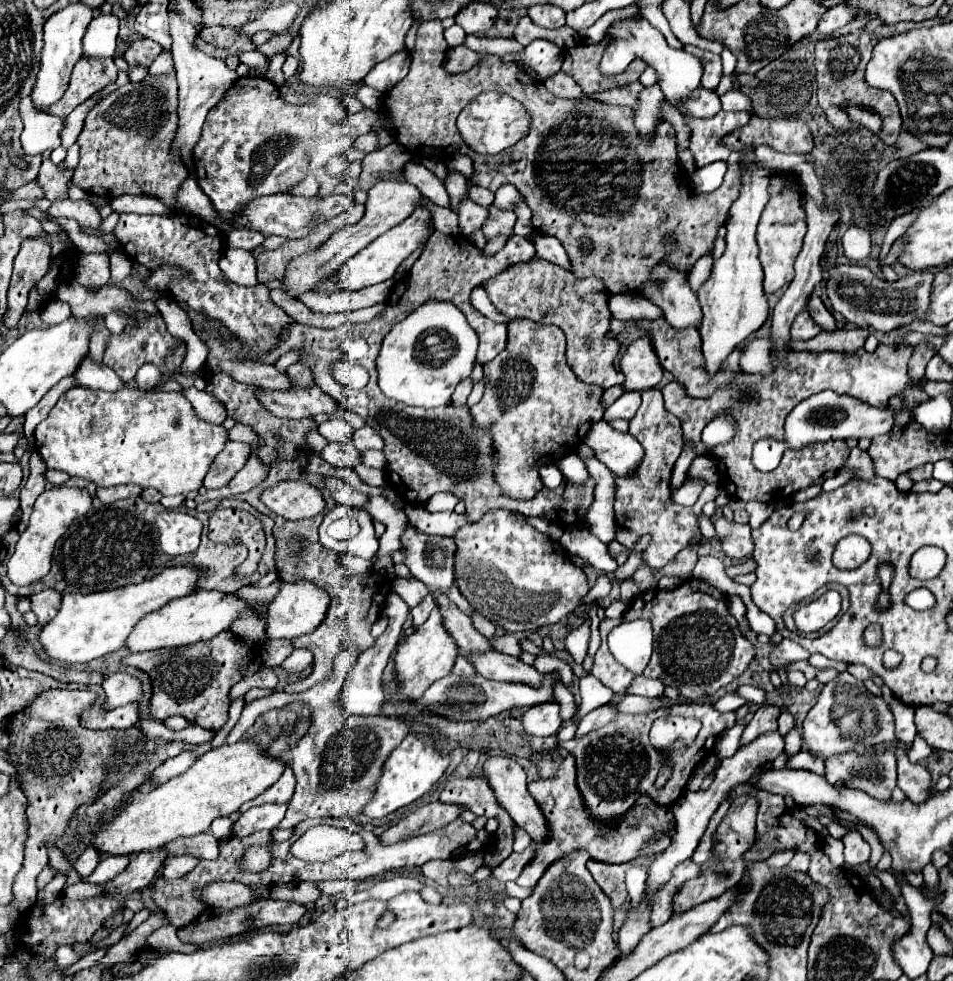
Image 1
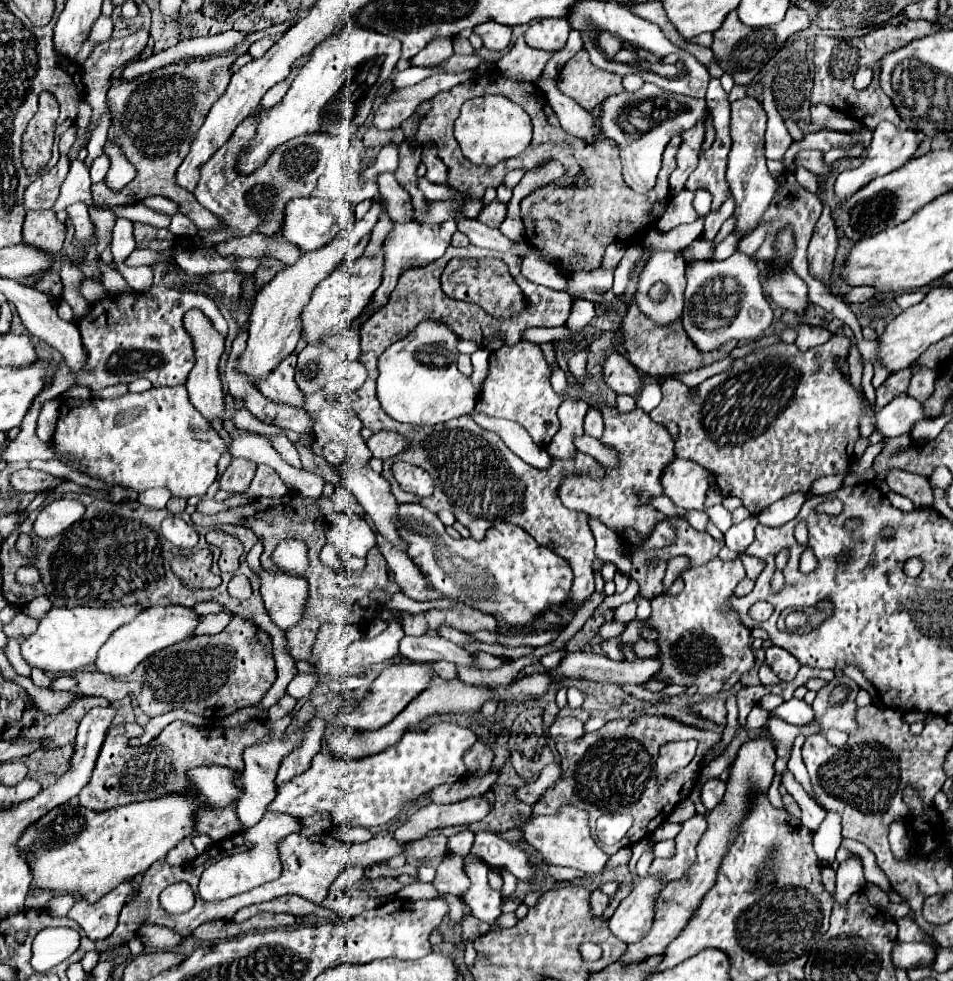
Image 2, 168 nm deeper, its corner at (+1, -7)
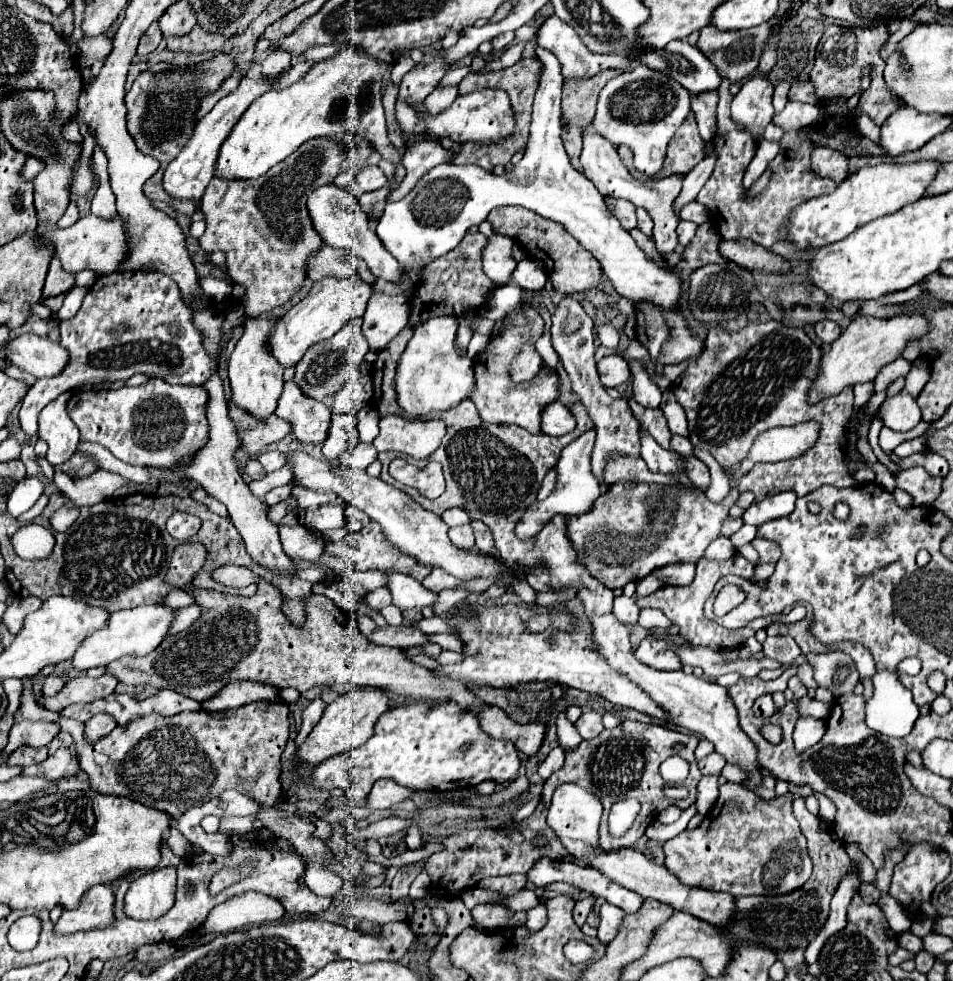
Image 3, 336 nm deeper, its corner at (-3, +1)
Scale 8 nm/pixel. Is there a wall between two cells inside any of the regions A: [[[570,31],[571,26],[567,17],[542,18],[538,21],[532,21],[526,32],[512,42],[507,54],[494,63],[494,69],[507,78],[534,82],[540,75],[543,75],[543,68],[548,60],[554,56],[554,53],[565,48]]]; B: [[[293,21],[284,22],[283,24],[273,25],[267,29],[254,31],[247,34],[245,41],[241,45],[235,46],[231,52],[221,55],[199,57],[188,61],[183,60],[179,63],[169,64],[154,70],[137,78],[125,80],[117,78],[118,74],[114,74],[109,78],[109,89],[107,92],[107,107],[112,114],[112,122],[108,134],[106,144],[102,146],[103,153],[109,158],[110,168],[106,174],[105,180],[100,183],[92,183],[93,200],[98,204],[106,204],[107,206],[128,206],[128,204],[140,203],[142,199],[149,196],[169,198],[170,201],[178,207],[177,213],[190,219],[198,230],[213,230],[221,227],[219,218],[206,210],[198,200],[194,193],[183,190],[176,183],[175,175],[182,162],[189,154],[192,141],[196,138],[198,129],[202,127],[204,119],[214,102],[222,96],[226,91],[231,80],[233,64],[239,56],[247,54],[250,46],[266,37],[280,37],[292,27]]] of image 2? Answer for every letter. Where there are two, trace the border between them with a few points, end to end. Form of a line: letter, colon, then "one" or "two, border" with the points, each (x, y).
A: two, border (522, 35), (523, 41), (529, 47), (553, 53)
B: two, border (108, 139), (118, 144), (137, 174), (132, 181), (117, 191), (110, 189), (103, 180)

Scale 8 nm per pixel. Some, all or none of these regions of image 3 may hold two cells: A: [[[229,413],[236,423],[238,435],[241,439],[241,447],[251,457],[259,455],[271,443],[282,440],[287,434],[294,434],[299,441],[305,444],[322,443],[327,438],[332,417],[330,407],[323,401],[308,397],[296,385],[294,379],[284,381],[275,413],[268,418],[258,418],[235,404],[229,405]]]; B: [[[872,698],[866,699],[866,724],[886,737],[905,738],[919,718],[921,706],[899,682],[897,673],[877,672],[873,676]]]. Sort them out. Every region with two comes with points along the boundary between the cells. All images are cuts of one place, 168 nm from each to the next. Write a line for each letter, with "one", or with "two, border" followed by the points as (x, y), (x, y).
A: two, border (274, 413), (291, 424), (292, 433)
B: one

